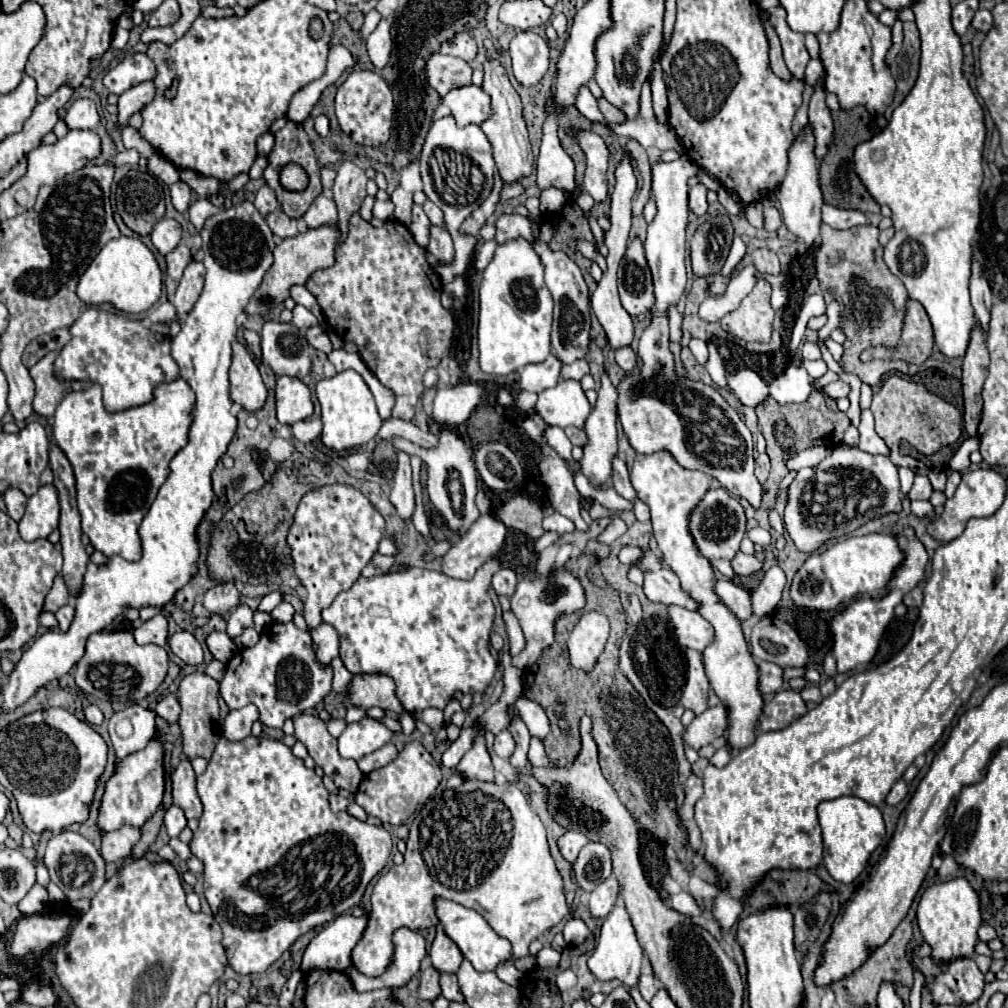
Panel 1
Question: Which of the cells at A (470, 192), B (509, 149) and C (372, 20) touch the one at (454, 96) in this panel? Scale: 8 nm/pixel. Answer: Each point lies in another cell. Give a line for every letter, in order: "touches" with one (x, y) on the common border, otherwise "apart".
A: touches (462, 126)
B: touches (490, 103)
C: apart

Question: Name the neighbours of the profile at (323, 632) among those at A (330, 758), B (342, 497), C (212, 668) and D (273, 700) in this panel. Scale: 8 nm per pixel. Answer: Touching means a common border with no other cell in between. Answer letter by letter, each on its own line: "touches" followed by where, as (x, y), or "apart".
A: apart
B: touches (316, 626)
C: apart
D: touches (314, 650)

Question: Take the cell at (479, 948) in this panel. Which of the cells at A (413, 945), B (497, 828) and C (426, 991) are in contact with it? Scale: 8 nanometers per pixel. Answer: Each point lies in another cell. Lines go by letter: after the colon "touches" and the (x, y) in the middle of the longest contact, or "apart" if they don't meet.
A: apart
B: touches (474, 911)
C: apart

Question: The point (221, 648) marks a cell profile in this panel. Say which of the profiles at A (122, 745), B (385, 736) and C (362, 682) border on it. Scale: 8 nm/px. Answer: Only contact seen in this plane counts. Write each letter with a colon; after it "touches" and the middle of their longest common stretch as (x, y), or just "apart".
A: apart
B: apart
C: apart

